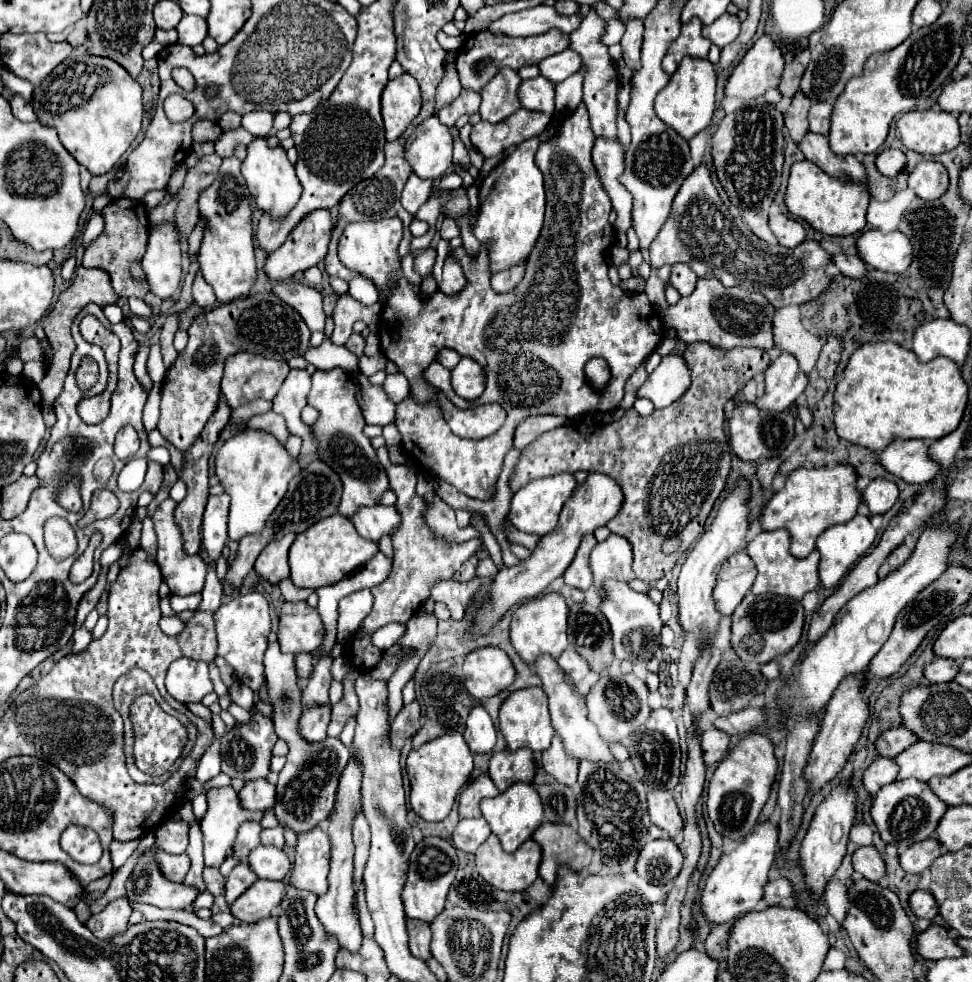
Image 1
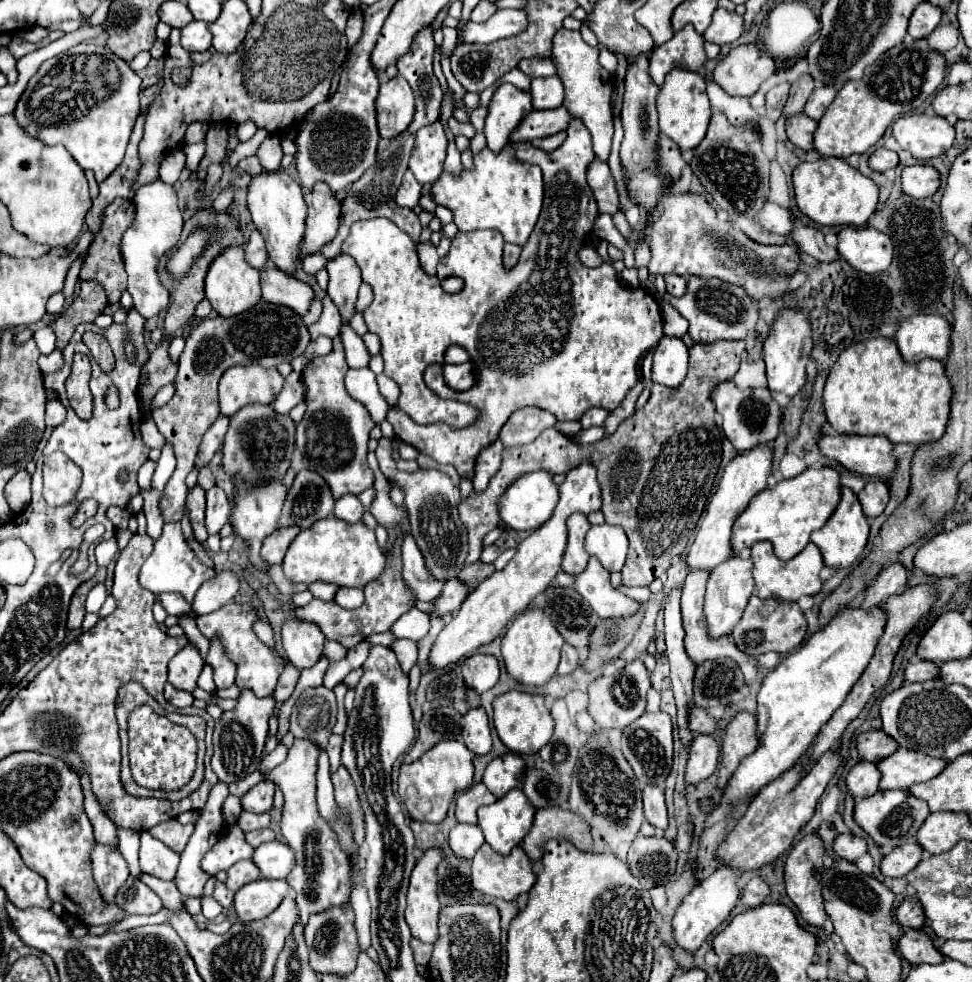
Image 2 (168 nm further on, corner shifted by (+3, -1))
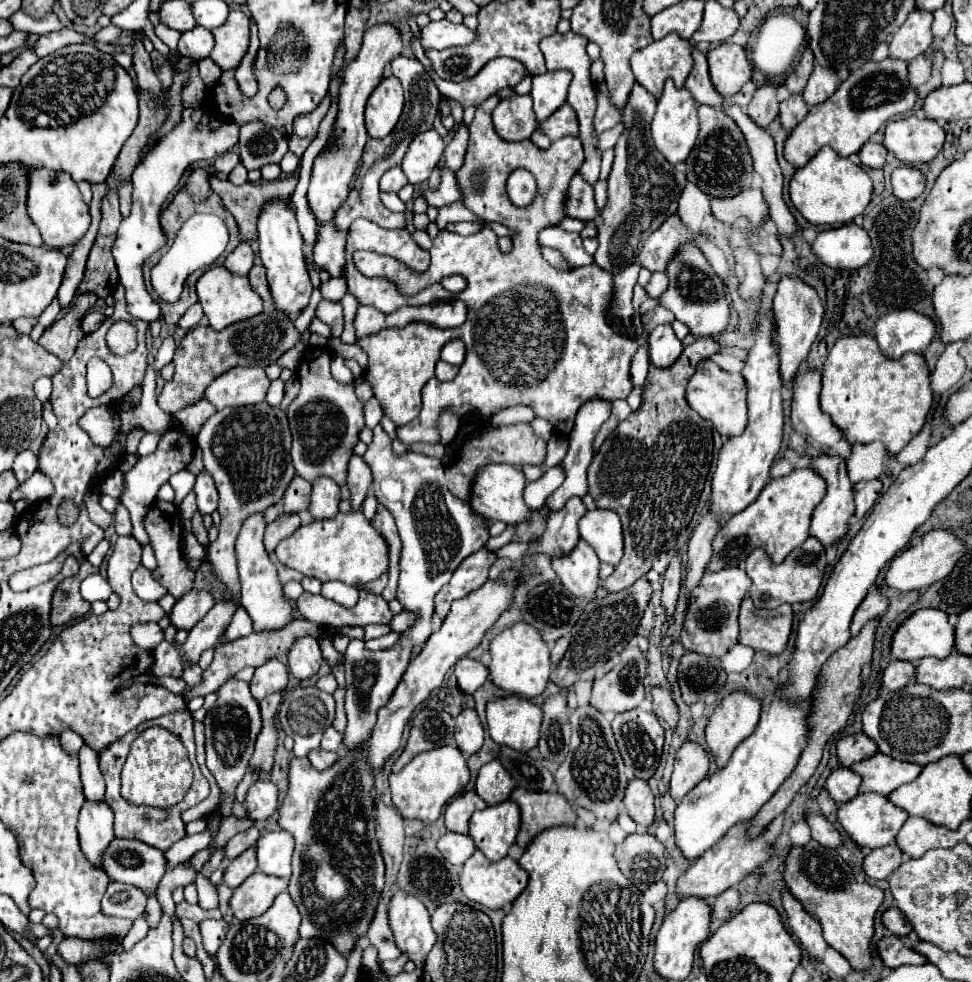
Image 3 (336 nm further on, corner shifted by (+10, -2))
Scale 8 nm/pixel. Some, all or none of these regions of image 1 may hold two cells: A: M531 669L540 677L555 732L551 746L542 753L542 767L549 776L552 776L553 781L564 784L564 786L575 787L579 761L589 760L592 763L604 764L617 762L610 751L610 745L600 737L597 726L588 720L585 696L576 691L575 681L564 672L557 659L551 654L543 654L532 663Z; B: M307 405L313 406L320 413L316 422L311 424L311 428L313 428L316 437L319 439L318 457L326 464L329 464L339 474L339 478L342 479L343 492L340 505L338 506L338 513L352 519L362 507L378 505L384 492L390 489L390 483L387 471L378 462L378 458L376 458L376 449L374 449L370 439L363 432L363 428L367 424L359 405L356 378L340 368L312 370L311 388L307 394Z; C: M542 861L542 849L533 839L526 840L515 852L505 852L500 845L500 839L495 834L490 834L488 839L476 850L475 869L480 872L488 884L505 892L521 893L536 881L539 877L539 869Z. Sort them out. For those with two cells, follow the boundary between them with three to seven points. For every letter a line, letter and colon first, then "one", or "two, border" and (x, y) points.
A: two, border (555, 735), (561, 740), (566, 753), (578, 761)
B: one
C: one

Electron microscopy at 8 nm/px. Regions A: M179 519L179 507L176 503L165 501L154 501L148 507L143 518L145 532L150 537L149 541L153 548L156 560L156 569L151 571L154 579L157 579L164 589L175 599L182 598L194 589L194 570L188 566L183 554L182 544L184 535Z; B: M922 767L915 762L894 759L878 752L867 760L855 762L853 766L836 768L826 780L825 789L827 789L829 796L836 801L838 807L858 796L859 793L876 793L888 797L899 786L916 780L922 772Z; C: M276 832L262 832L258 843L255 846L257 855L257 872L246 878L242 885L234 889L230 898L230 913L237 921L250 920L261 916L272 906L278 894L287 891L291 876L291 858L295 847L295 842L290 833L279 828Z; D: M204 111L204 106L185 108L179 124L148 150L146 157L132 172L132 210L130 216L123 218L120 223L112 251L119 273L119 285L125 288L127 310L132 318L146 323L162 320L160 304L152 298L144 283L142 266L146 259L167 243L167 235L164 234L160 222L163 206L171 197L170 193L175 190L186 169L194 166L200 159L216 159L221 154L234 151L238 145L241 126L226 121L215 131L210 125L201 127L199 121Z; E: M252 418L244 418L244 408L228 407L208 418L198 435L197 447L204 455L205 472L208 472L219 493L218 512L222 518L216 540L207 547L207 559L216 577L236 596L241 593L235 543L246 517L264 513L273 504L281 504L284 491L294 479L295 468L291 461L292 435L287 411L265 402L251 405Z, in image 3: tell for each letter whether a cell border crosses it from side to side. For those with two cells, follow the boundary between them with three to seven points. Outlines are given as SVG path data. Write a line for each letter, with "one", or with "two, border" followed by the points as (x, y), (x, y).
A: one
B: two, border (849, 767), (861, 778), (861, 784), (858, 787), (859, 792)
C: two, border (257, 869), (270, 875), (284, 877), (287, 880)
D: one
E: one

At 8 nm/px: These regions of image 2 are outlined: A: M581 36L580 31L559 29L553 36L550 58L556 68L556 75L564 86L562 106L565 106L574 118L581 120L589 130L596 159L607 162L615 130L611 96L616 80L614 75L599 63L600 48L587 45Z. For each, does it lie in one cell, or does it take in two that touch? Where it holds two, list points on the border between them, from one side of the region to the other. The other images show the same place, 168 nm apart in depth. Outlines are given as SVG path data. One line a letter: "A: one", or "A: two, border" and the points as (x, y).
A: one

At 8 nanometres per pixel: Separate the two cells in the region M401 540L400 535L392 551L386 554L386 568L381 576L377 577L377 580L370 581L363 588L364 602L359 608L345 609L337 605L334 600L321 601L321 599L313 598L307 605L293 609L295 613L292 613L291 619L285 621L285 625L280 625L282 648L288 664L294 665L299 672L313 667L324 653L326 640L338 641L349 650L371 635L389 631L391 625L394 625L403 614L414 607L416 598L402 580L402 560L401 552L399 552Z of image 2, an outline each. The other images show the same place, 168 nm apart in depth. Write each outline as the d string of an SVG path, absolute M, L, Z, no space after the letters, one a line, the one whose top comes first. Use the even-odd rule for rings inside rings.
M400 535L394 543L392 551L386 554L386 568L381 576L377 577L377 580L370 581L363 588L364 602L359 608L345 609L337 605L334 600L321 601L321 599L313 598L307 605L293 609L295 612L292 613L293 617L317 625L326 640L338 641L348 650L371 635L389 631L391 625L394 625L403 614L414 607L416 600L413 592L410 592L402 580L402 560L401 552L399 552L401 540L402 536Z
M290 616L285 625L280 625L284 657L299 672L313 667L324 653L325 635L317 625Z

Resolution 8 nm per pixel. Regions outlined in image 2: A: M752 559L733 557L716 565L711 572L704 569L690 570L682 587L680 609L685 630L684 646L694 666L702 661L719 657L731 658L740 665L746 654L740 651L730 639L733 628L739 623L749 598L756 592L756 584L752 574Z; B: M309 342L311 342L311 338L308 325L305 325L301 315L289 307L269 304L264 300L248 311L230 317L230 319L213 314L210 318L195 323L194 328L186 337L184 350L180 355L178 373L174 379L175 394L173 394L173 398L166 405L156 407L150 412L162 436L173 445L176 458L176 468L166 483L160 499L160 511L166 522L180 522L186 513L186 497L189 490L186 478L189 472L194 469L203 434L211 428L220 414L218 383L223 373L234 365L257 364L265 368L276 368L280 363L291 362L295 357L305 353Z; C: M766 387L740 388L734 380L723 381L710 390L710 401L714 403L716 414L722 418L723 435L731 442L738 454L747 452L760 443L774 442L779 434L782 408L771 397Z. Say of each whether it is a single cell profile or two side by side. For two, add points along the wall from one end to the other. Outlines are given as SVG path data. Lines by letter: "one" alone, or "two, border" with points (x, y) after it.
A: two, border (710, 572), (703, 601), (706, 633), (711, 639), (718, 639), (721, 636), (729, 638)
B: one
C: one

